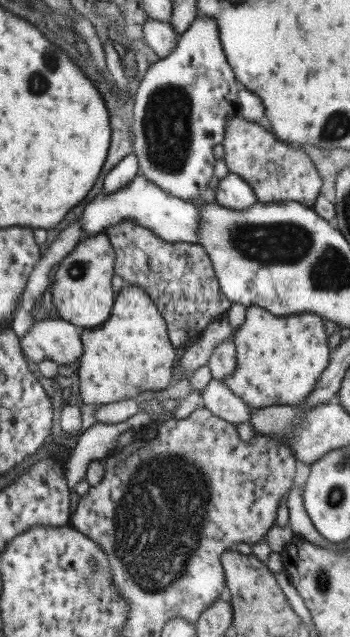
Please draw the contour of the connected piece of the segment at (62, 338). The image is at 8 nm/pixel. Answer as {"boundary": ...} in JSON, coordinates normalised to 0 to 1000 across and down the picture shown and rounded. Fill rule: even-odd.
{"boundary":[[[166,498],[126,499],[97,504],[54,531],[54,545],[71,564],[94,568],[146,565],[166,573],[217,571],[234,556],[234,520],[237,515]]]}

